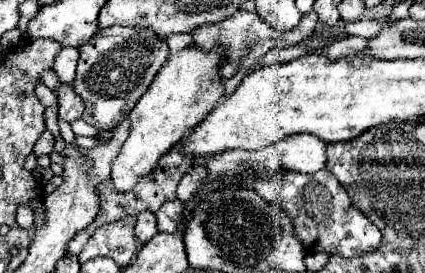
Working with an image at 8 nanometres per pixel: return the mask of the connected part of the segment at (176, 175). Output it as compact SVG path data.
M179 143L179 145L175 145L169 153L165 153L165 155L161 157L157 169L155 169L149 177L143 177L143 179L139 181L139 185L135 185L135 189L131 189L131 191L127 191L127 193L115 193L115 191L111 189L111 183L109 183L109 181L103 181L103 183L101 183L101 189L99 189L99 197L101 197L101 201L99 201L99 213L97 213L97 217L95 217L95 221L93 221L91 225L87 225L83 231L79 231L79 233L69 241L69 255L79 255L79 253L83 251L85 243L89 241L89 237L93 235L93 231L95 231L97 227L101 227L103 223L117 221L117 219L123 217L123 215L137 215L137 213L147 211L147 209L155 213L165 201L177 199L175 189L177 189L181 177L189 171L191 165L193 165L193 157L185 157L185 155L181 153L181 143Z

